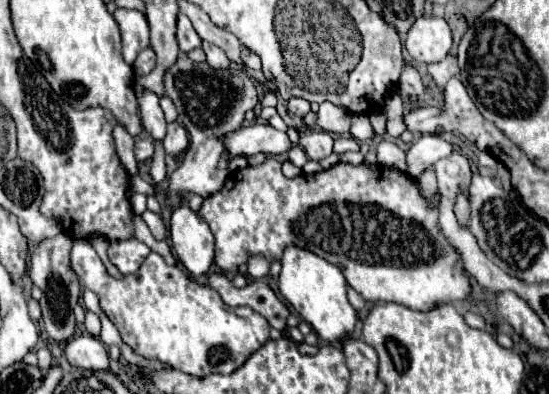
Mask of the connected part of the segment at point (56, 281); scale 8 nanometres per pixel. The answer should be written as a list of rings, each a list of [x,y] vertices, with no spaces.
[[[60,233],[58,237],[40,241],[30,251],[30,279],[42,291],[40,307],[42,307],[44,329],[48,331],[50,339],[54,339],[60,345],[66,345],[66,341],[74,337],[74,329],[76,329],[74,307],[80,297],[80,285],[70,267],[70,247],[72,247],[72,239],[66,233]]]

